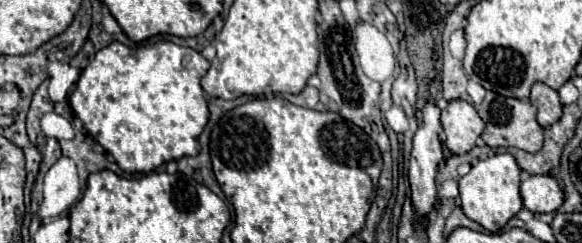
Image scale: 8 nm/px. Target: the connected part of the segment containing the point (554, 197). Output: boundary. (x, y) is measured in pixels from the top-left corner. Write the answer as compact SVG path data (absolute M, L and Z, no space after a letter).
M530 176L522 182L520 194L524 200L524 208L530 212L556 212L564 202L564 192L560 190L558 182L548 176Z

